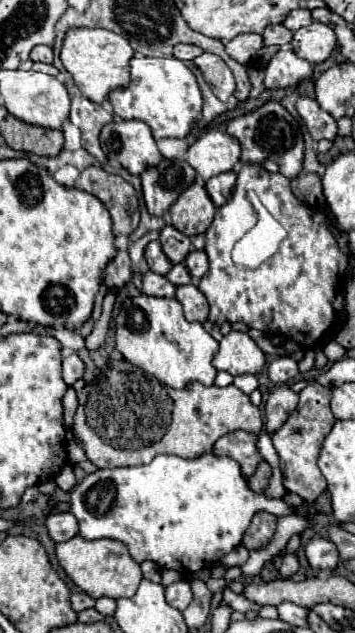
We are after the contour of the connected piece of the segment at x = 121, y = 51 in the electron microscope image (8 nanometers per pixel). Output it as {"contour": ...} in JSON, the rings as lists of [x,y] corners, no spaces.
{"contour":[[[74,28],[66,34],[62,46],[62,64],[72,74],[74,82],[78,84],[80,92],[96,102],[102,104],[108,100],[108,94],[116,88],[126,88],[130,84],[130,58],[134,50],[124,36],[118,36],[104,28]]]}

